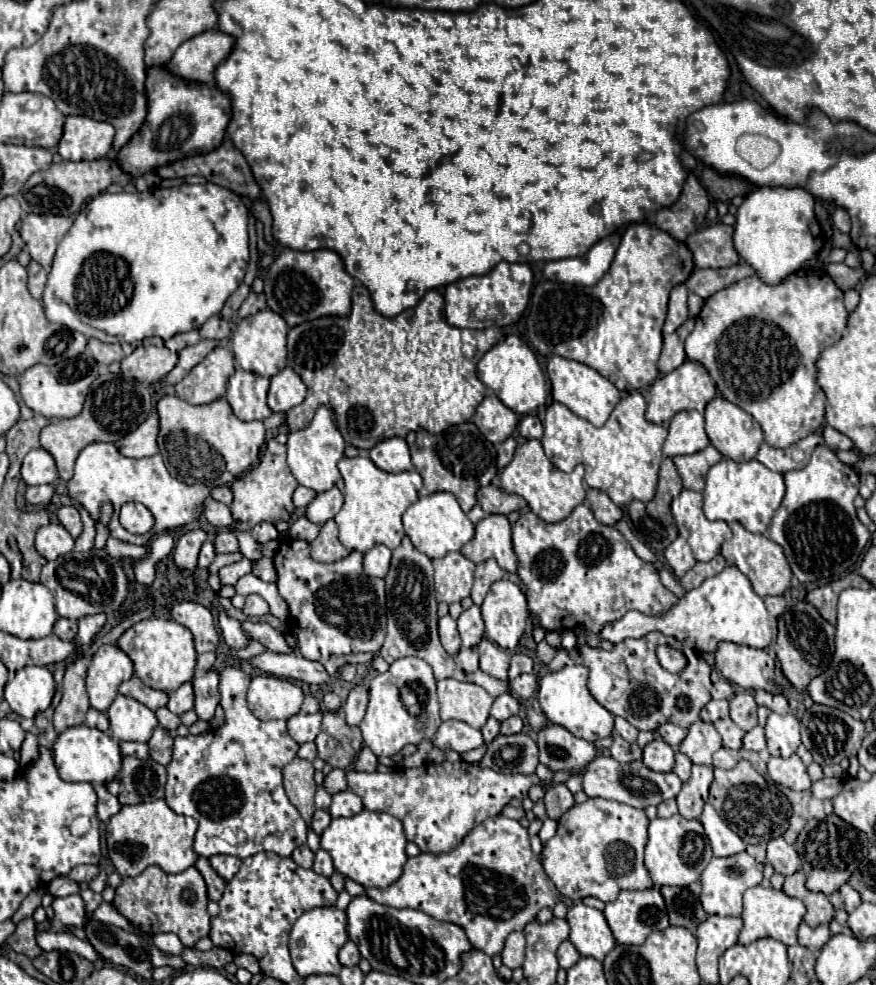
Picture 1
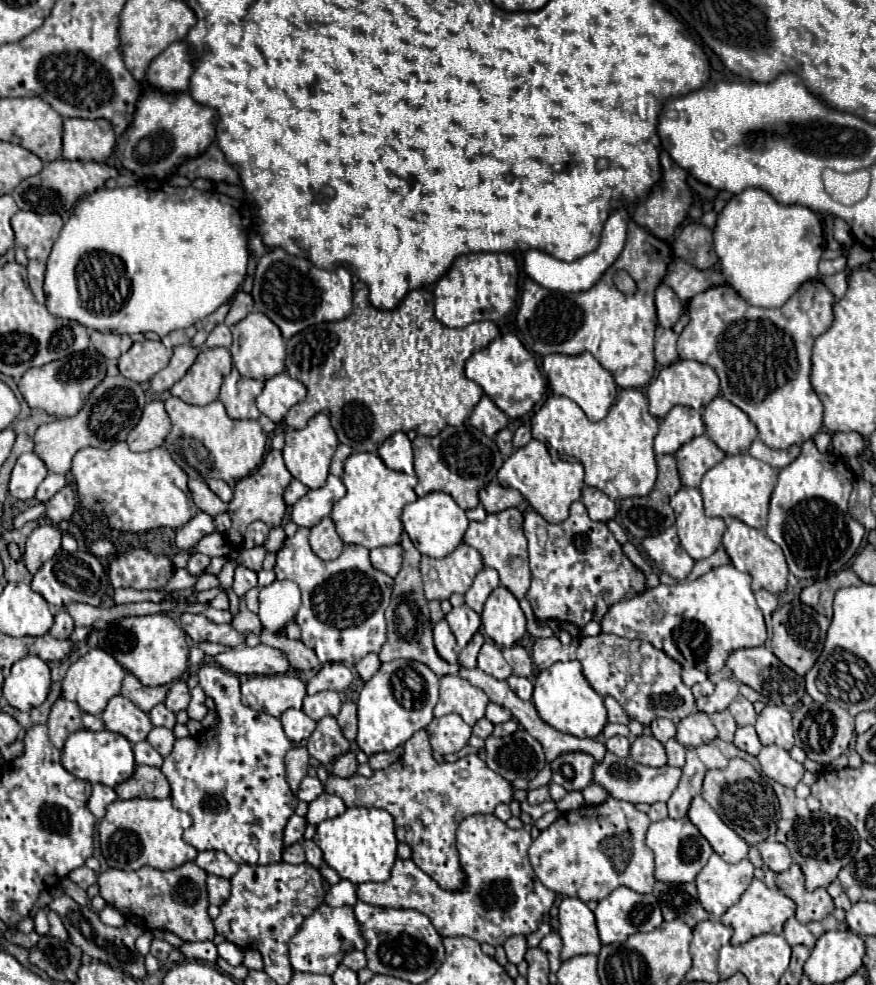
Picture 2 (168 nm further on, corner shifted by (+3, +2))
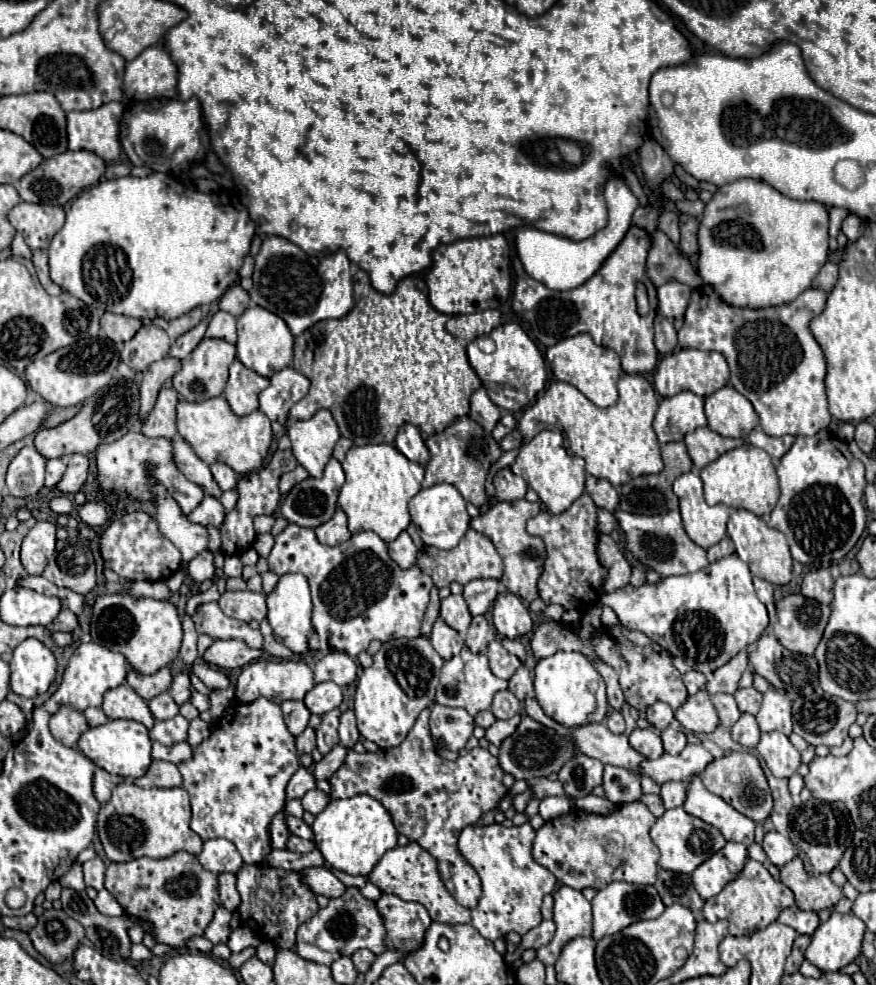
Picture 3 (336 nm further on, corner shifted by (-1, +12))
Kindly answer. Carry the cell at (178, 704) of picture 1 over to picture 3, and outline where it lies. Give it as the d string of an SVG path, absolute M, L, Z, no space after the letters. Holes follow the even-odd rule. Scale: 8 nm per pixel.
M179 673L179 675L175 675L169 693L171 693L171 697L175 699L177 705L187 703L187 701L191 699L191 683L189 683L189 675L187 675L187 673Z

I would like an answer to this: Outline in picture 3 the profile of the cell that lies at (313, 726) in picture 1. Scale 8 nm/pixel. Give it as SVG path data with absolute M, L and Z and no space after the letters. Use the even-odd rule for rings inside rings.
M285 701L285 703L281 703L281 711L283 711L283 719L285 719L285 725L291 731L291 735L297 737L299 733L305 731L311 711L305 707L303 701Z

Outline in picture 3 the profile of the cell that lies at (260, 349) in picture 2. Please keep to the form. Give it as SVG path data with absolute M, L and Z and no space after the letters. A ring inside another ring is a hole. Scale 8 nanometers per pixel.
M253 305L245 309L245 313L237 319L237 359L245 363L245 367L257 371L259 375L273 377L277 371L285 369L293 361L293 335L289 327L285 327L285 321L271 311Z

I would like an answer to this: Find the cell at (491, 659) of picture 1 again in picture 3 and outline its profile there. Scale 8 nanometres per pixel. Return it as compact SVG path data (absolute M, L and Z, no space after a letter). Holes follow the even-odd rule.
M493 639L489 645L487 645L487 657L489 657L489 667L493 671L493 675L497 675L499 679L509 679L519 667L521 667L521 661L511 655L499 639Z

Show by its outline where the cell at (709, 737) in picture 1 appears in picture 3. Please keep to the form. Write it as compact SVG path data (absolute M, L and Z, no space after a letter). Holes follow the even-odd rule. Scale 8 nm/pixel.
M701 689L697 695L691 695L677 711L675 719L693 733L713 733L719 725L717 711L711 703L711 697L705 689Z

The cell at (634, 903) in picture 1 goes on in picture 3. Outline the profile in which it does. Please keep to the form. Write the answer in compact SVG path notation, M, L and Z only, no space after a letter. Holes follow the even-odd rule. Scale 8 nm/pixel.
M613 881L605 889L599 889L595 899L591 901L591 905L593 905L593 939L595 941L621 931L635 921L657 919L665 909L665 905L653 885L637 887L637 885L625 883L625 881Z

